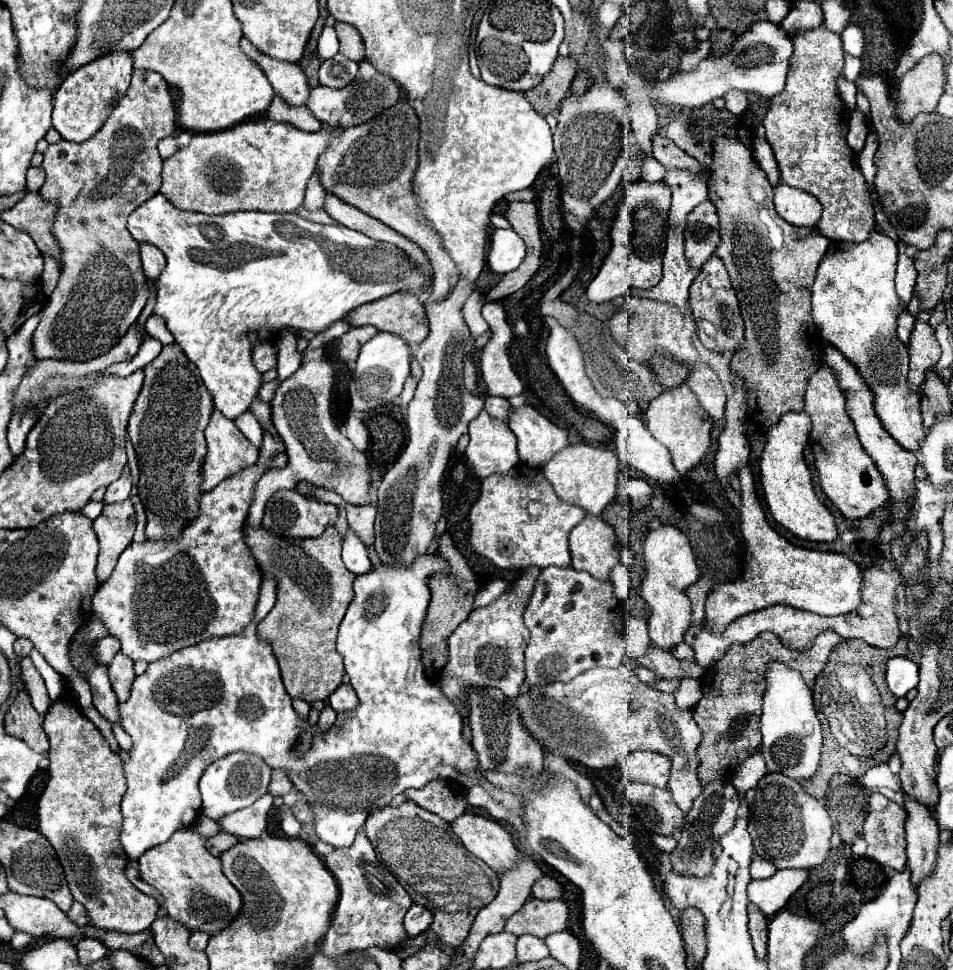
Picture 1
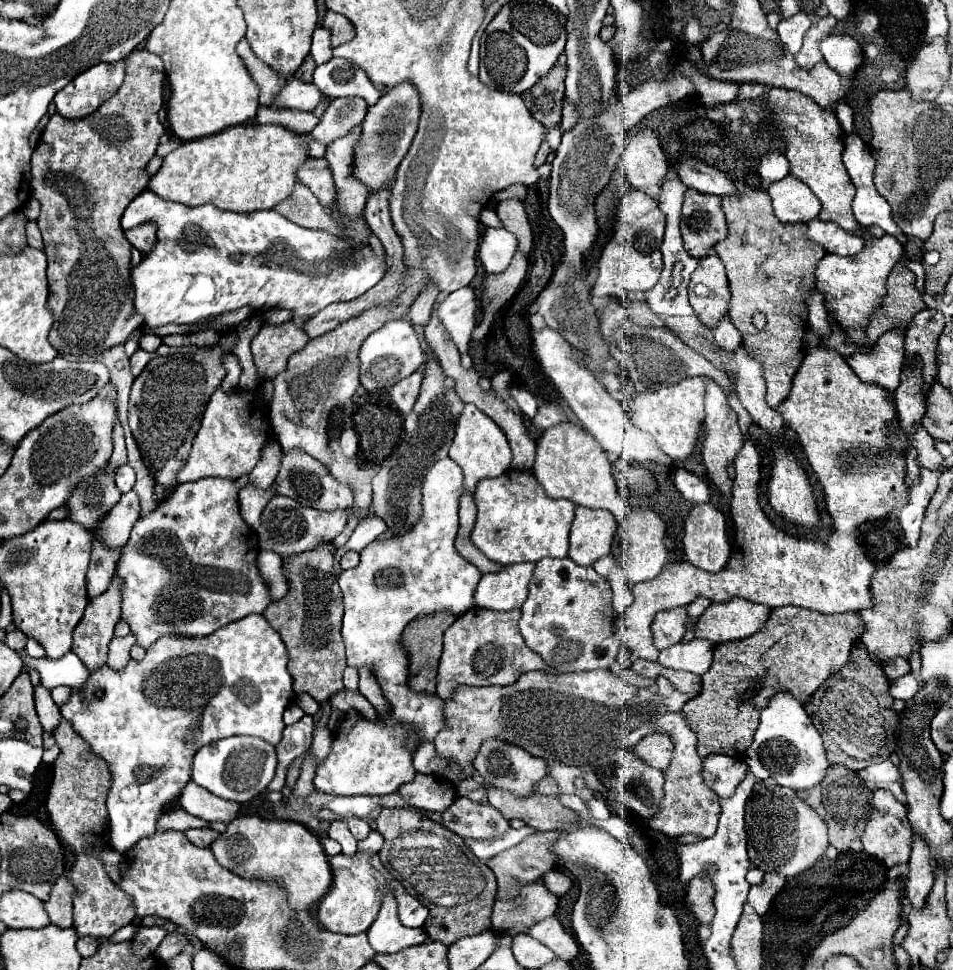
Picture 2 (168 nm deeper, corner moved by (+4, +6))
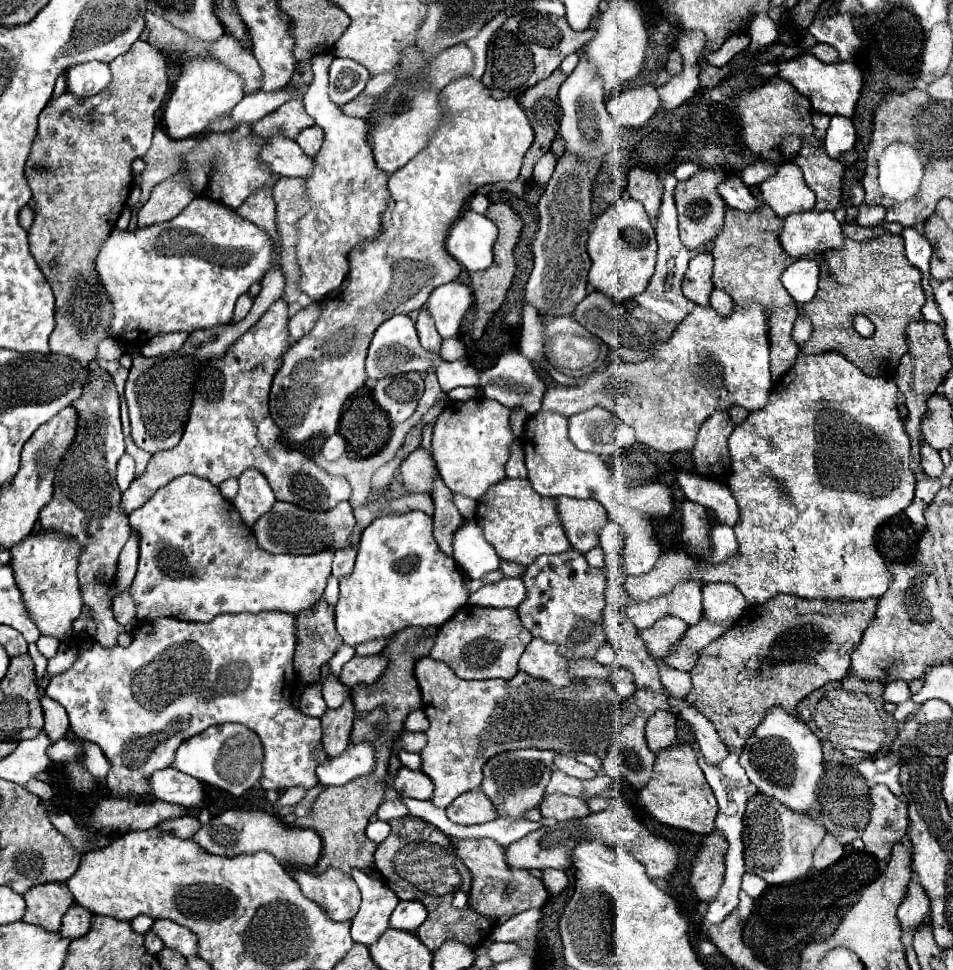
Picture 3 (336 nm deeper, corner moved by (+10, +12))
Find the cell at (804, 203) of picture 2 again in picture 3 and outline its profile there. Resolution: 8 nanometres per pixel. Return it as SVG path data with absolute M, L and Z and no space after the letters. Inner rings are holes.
M786 162L778 166L776 174L760 184L762 200L776 212L776 216L784 218L792 212L812 210L816 204L814 192L806 186L800 168L794 162Z

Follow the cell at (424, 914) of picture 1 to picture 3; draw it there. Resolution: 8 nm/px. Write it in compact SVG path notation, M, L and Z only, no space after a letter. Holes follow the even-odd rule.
M400 900L398 906L394 908L392 916L390 916L390 928L396 928L396 930L406 930L406 932L412 932L412 930L418 930L420 924L426 920L426 908L422 902L414 902L414 900Z

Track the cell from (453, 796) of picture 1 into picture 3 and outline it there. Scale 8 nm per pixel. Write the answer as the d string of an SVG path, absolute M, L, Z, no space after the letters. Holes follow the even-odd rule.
M404 766L394 776L394 788L400 796L416 800L428 800L434 792L434 784L424 772L414 772Z

